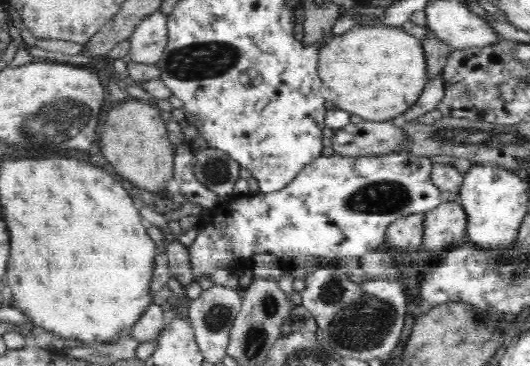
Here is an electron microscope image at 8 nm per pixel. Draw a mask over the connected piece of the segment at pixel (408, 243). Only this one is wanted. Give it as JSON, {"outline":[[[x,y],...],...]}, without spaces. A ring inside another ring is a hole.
{"outline":[[[413,214],[392,222],[386,231],[387,242],[391,249],[397,254],[419,250],[422,245],[425,217],[423,214]]]}

